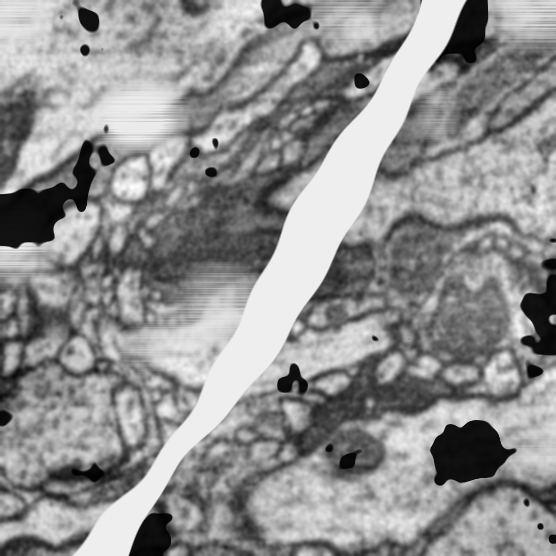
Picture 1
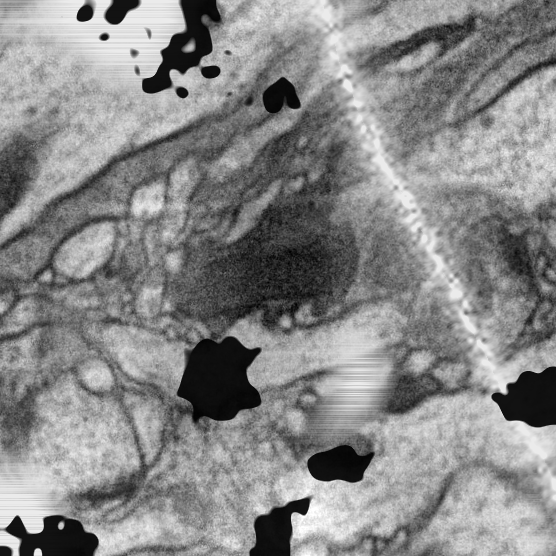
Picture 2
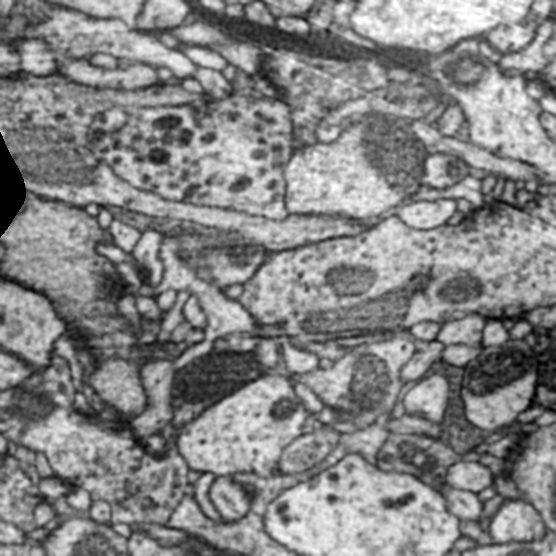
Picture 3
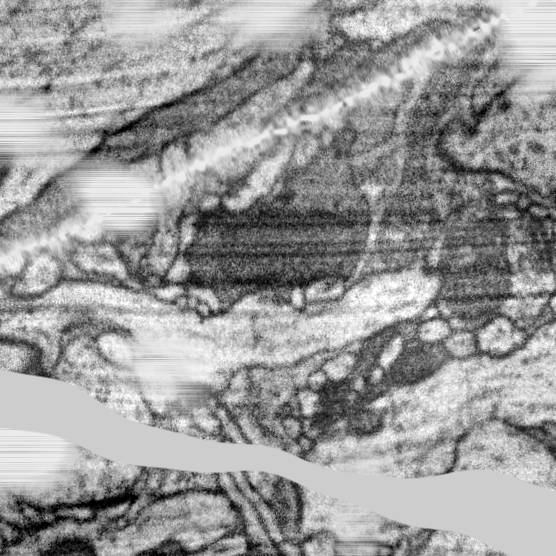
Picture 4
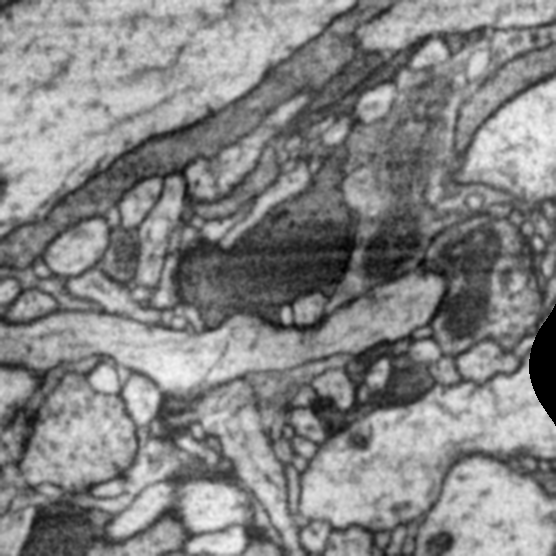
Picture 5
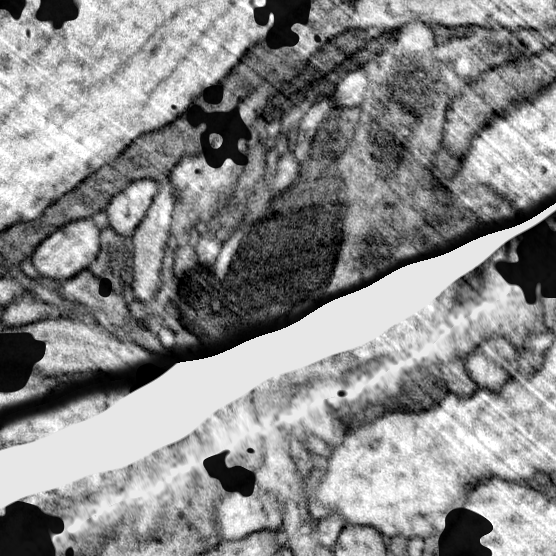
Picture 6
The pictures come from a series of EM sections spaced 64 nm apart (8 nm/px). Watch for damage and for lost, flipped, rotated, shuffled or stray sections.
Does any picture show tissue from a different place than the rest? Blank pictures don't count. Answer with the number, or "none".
3

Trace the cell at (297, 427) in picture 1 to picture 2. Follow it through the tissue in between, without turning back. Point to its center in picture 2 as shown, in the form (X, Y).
(298, 420)

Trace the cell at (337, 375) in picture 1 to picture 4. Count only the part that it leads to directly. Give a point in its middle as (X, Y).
(338, 369)

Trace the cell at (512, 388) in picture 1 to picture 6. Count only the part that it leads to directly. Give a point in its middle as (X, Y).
(489, 366)

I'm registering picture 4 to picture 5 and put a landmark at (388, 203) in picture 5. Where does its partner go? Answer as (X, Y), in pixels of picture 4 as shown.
(402, 182)

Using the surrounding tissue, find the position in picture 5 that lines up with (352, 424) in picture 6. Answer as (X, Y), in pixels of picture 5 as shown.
(342, 426)

